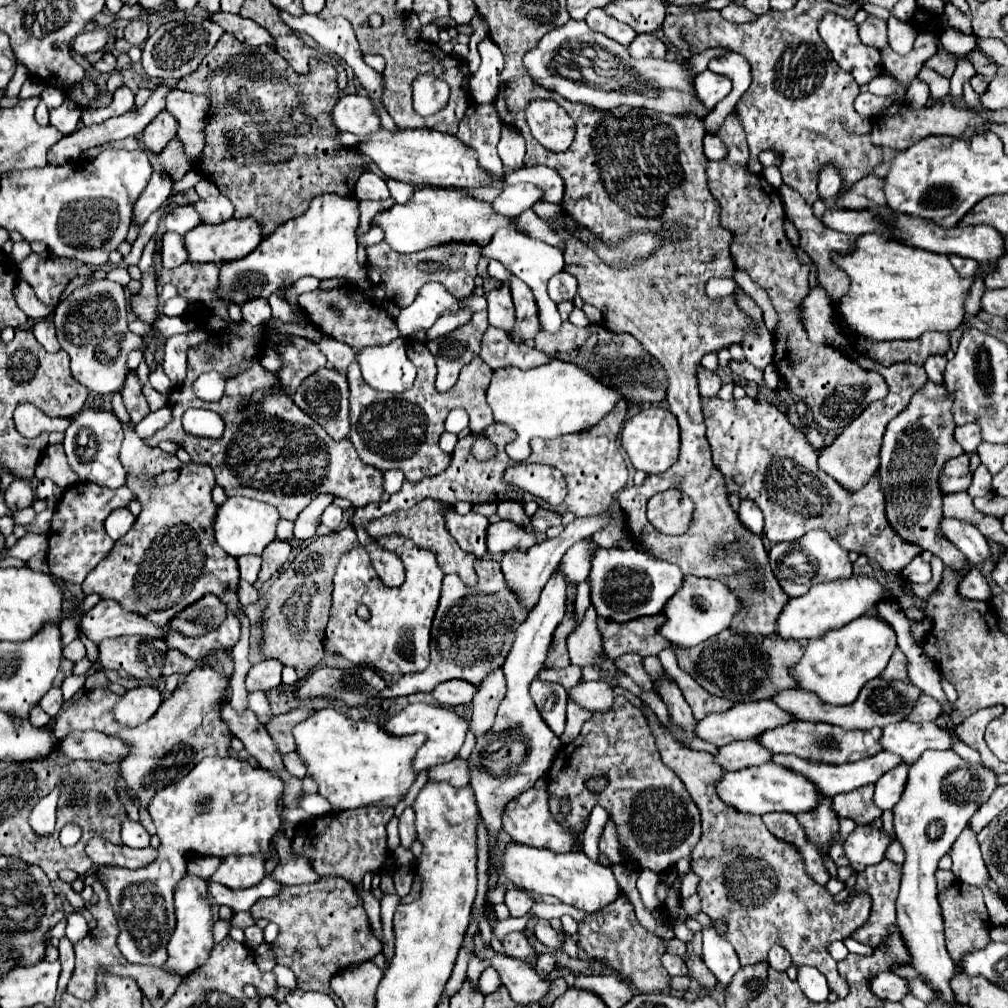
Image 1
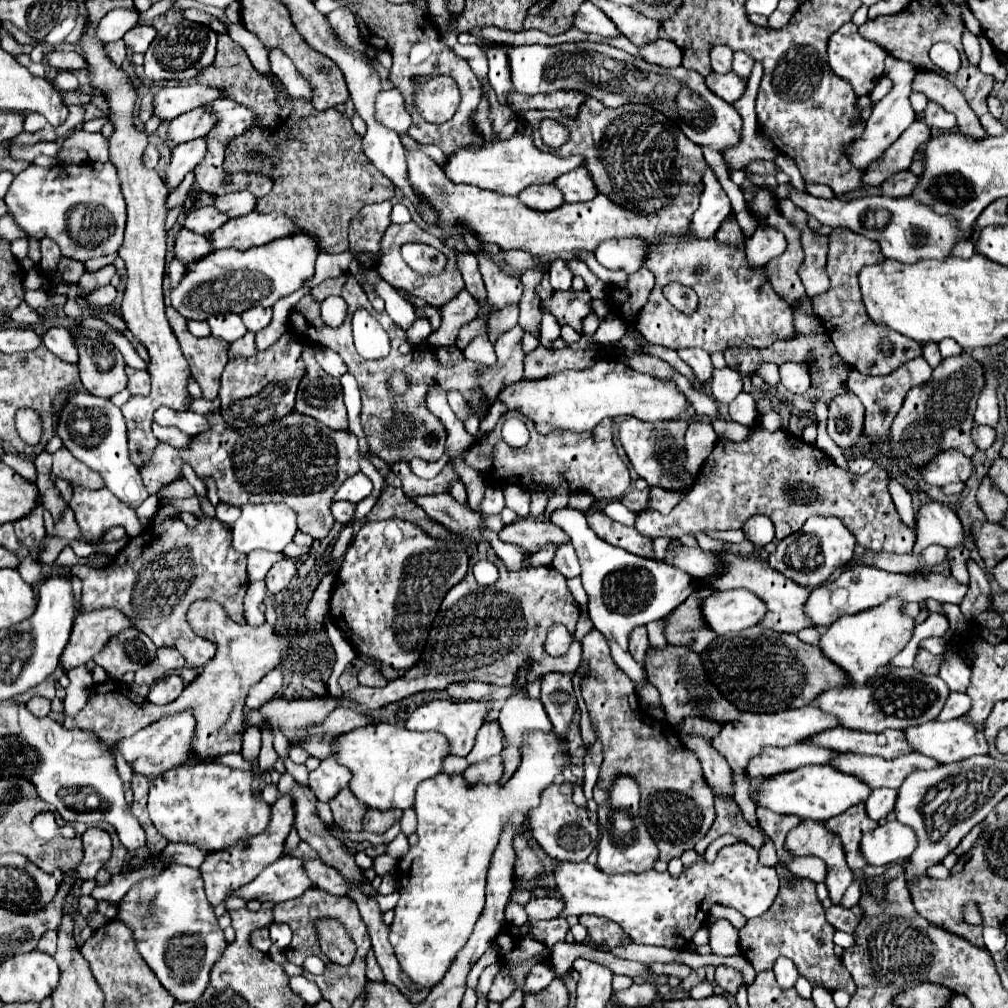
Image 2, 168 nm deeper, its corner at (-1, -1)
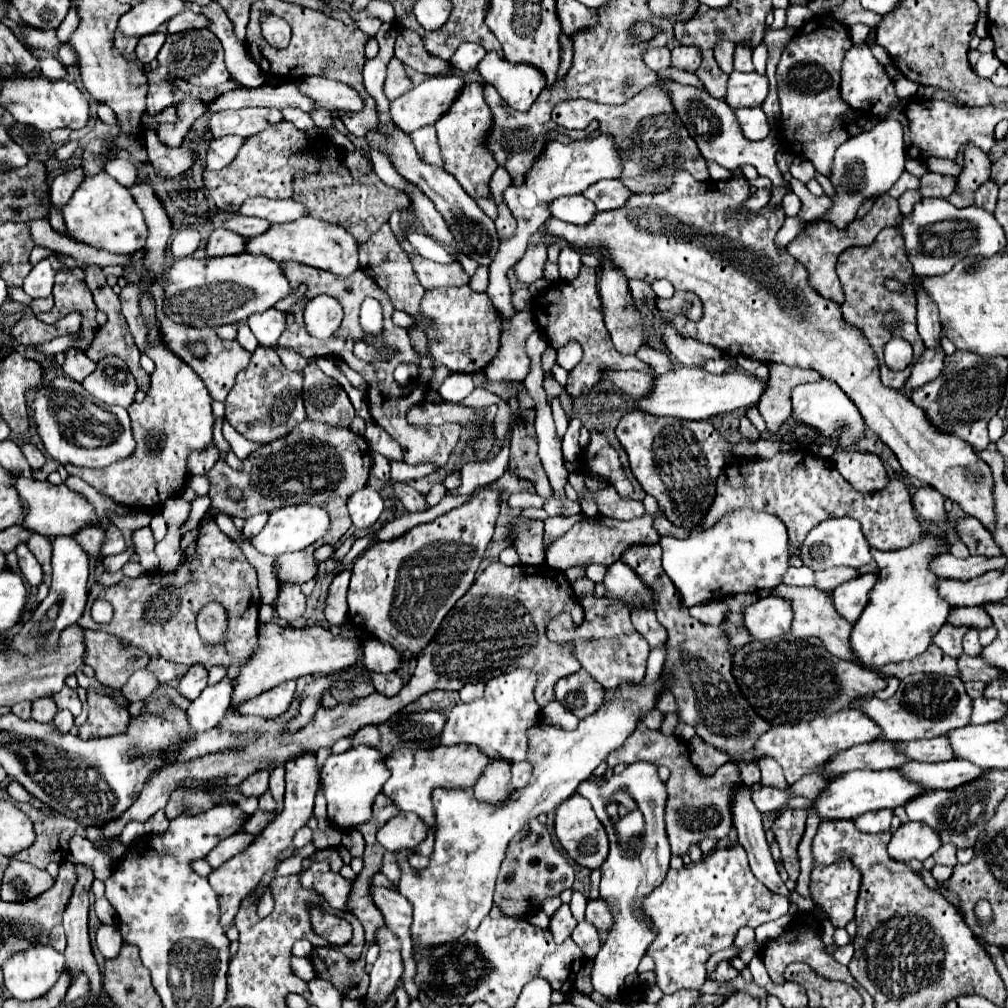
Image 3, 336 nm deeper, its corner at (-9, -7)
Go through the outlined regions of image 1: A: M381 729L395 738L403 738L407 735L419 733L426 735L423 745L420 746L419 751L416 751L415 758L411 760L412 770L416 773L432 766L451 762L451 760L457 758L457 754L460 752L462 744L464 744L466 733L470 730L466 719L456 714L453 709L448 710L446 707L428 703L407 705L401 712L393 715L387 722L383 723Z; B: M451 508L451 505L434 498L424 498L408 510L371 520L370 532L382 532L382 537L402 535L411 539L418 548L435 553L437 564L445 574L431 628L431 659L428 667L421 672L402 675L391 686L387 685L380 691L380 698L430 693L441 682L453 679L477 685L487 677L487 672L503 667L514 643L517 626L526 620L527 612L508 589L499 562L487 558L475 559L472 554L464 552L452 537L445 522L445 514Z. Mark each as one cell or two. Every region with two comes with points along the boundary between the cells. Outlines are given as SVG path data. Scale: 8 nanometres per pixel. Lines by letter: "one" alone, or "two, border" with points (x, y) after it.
A: one
B: two, border (475, 559), (473, 567), (476, 580), (473, 585), (465, 584), (454, 573), (445, 575)

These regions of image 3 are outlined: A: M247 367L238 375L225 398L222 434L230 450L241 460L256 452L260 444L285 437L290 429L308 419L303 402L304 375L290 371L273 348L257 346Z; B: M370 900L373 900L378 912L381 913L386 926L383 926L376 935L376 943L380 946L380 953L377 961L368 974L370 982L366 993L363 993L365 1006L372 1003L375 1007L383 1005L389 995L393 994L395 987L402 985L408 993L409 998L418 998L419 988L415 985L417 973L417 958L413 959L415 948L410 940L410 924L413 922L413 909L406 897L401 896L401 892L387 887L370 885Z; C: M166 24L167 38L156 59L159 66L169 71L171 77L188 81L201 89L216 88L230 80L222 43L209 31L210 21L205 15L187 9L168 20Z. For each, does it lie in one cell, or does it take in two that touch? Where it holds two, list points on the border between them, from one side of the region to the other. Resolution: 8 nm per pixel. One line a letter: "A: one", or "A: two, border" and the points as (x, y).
A: two, border (225, 420), (243, 436), (259, 444)
B: two, border (387, 925), (399, 945), (402, 961), (402, 973), (399, 980), (401, 984)
C: two, border (207, 28), (181, 30), (167, 34)

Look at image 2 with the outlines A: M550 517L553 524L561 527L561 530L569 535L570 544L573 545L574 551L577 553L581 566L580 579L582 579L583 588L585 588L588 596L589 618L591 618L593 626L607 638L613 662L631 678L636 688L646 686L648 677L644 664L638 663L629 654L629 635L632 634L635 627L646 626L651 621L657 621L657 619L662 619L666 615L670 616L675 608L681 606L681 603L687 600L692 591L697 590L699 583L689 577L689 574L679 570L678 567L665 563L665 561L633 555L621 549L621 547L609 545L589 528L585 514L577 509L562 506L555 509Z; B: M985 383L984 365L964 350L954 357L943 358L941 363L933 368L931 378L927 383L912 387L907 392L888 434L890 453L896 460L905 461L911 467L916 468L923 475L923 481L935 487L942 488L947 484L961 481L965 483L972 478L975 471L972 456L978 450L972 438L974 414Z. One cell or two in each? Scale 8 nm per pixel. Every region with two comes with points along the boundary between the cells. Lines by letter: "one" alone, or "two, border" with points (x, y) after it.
A: one
B: two, border (971, 457), (954, 447), (943, 450), (916, 468)

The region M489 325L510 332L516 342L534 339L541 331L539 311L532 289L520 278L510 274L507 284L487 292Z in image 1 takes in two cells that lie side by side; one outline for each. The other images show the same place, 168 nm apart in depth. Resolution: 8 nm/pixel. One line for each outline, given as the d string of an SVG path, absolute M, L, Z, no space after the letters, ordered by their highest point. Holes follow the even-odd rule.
M510 274L507 286L510 288L516 313L516 325L513 332L510 332L511 338L519 343L534 339L540 333L541 326L538 305L532 289L529 289L528 284L520 281L520 278L514 274Z
M500 284L492 291L488 290L485 298L489 325L504 330L504 332L513 332L516 325L516 313L507 284Z

